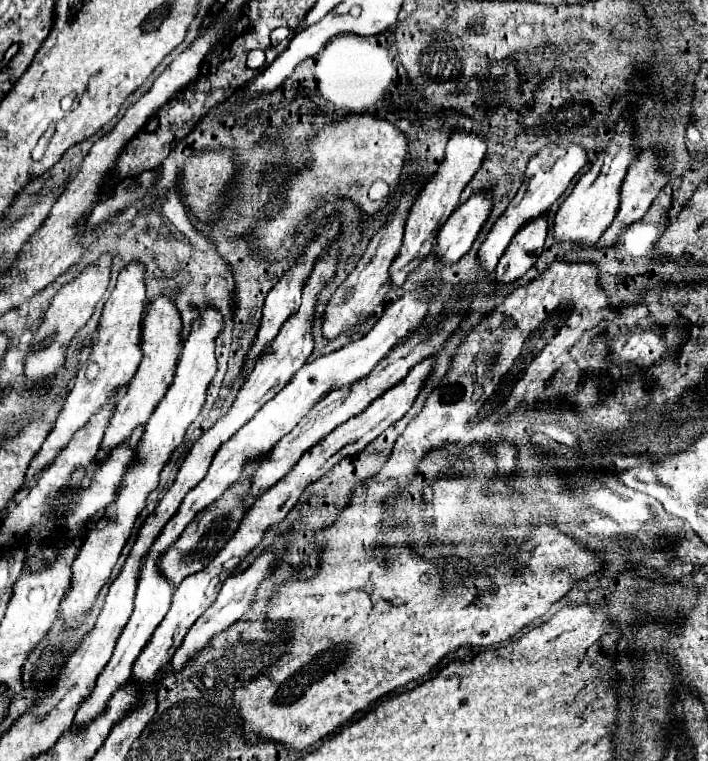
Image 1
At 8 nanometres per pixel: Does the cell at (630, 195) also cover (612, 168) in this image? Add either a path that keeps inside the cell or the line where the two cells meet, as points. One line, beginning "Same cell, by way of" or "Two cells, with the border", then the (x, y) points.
Two cells, with the border (615, 218), (615, 214), (619, 209), (620, 189), (622, 189), (623, 180), (626, 178), (627, 170), (630, 169), (631, 162), (634, 161), (637, 155)

